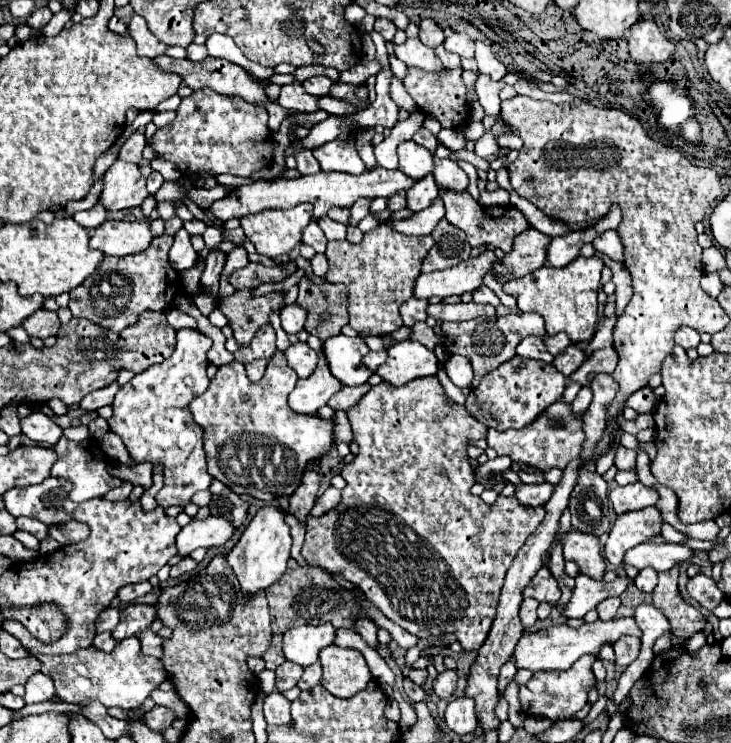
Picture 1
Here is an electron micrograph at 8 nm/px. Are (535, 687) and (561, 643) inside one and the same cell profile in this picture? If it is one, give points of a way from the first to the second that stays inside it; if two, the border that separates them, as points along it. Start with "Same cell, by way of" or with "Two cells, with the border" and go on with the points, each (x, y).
Two cells, with the border (534, 673), (543, 671), (564, 671), (570, 669), (582, 656), (585, 656), (586, 654), (598, 656)

